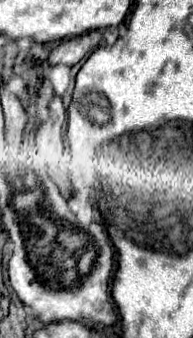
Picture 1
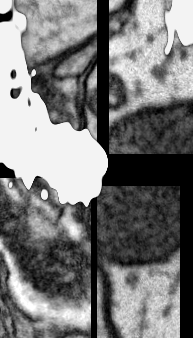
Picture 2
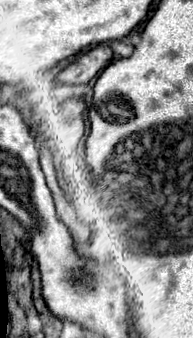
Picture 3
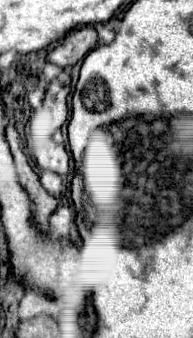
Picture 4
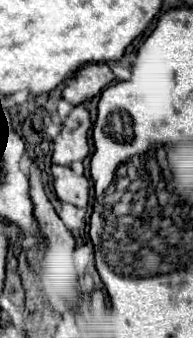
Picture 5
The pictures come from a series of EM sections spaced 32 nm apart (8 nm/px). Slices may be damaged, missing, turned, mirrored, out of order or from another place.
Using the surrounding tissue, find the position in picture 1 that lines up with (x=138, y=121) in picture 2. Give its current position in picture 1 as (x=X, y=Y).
(x=120, y=141)

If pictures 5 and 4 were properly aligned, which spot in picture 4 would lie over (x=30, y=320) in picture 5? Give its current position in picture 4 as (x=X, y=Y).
(x=1, y=285)

